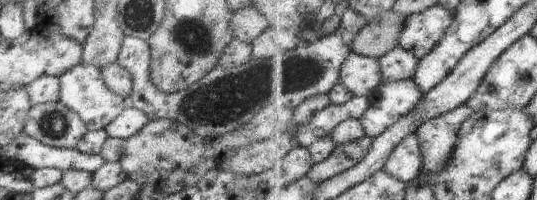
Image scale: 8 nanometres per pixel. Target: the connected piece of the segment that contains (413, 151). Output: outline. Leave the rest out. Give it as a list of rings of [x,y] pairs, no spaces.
[[[418,133],[408,135],[394,150],[385,169],[390,175],[394,175],[394,177],[408,183],[413,182],[422,175],[424,151],[422,151],[422,141],[420,141]]]

